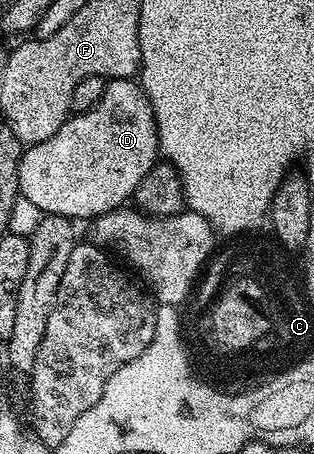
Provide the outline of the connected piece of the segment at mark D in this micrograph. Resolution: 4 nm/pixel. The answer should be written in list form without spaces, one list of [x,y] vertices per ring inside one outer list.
[[[136,79],[110,80],[95,107],[70,115],[47,142],[30,144],[22,151],[17,179],[20,199],[30,200],[41,214],[65,216],[74,222],[93,222],[101,215],[120,209],[126,203],[124,200],[136,193],[139,182],[147,178],[158,160],[157,123],[149,95]]]

